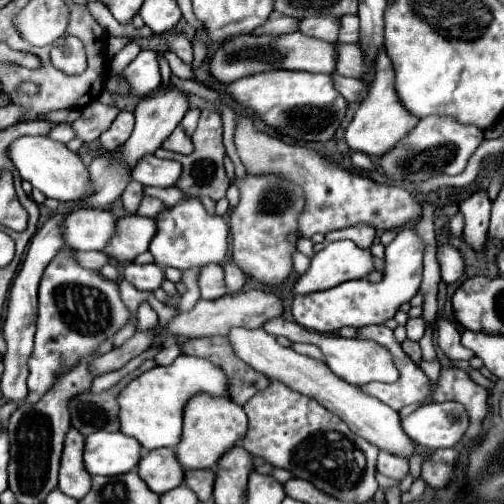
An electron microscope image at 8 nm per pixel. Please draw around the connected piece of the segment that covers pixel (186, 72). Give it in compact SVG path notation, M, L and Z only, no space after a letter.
M171 51L165 52L165 58L171 68L172 74L181 79L195 81L191 65L183 63L181 59Z

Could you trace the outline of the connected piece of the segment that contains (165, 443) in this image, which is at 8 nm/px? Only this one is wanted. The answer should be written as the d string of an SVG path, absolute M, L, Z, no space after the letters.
M179 355L173 365L169 367L153 367L127 383L125 389L121 389L117 403L119 403L119 425L121 433L137 439L143 449L159 449L159 447L175 447L181 437L181 417L183 417L183 405L185 401L199 393L213 393L213 395L227 395L225 375L221 369L217 369L213 363Z

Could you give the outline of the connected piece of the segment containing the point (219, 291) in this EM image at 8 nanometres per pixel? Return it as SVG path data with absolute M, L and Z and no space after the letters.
M205 265L199 275L199 289L203 299L219 299L227 293L223 283L223 267L221 265Z

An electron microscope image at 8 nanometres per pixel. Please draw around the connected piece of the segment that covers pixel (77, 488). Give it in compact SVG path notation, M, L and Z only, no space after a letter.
M69 429L65 437L65 449L63 449L61 471L59 471L59 491L77 501L81 501L91 487L91 477L89 473L85 473L85 467L81 465L83 443L85 443L85 437Z

